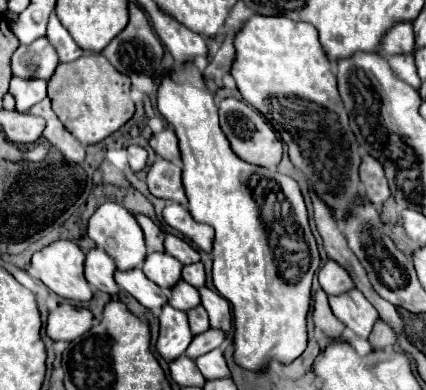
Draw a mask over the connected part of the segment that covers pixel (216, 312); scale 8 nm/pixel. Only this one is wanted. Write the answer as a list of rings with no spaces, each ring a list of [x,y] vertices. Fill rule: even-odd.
[[[200,288],[202,306],[206,308],[210,316],[210,328],[218,328],[222,332],[230,332],[232,328],[232,316],[230,316],[230,304],[220,294],[212,292],[210,288]]]

